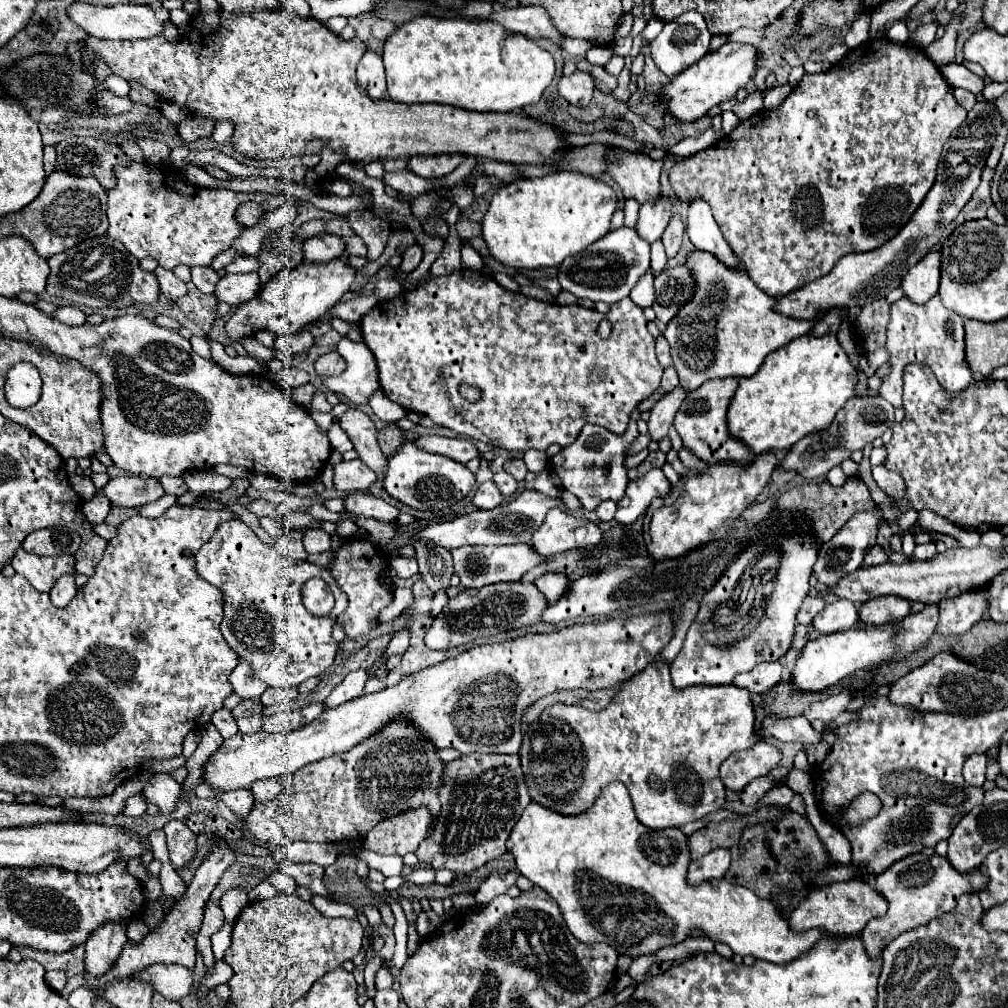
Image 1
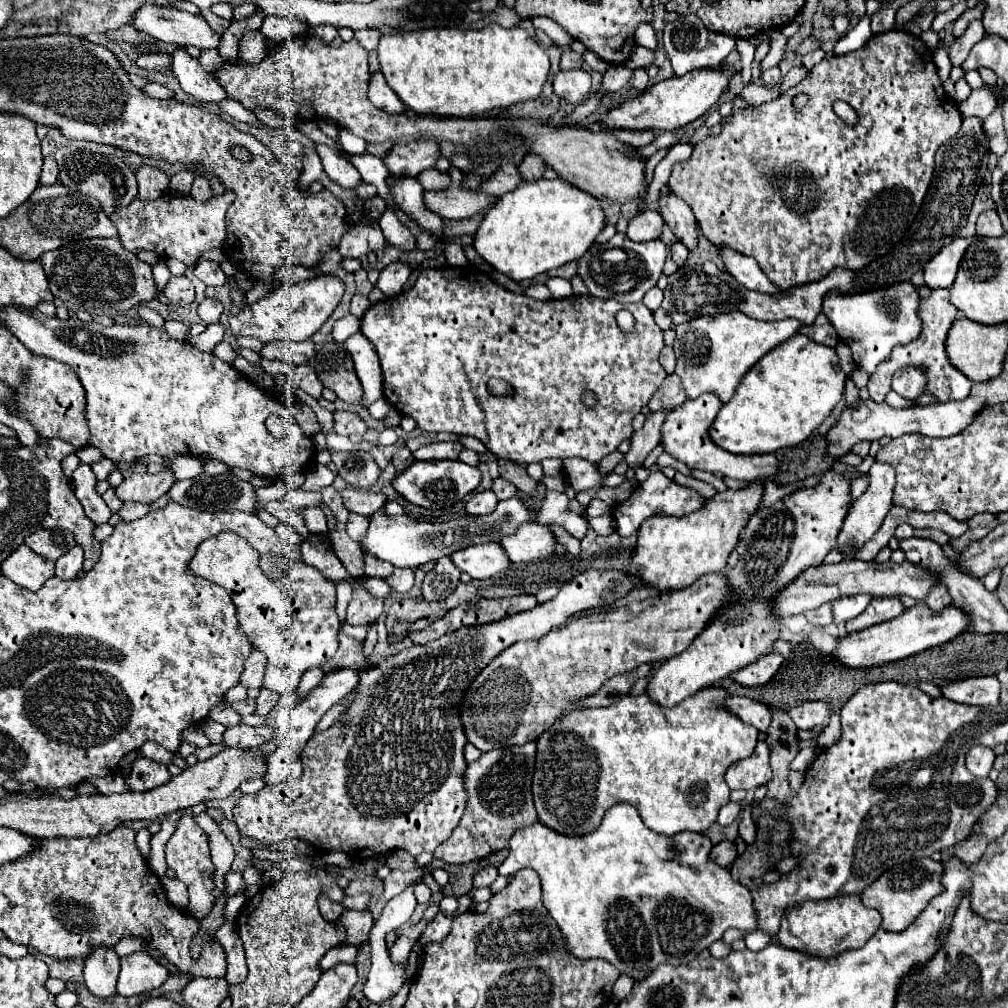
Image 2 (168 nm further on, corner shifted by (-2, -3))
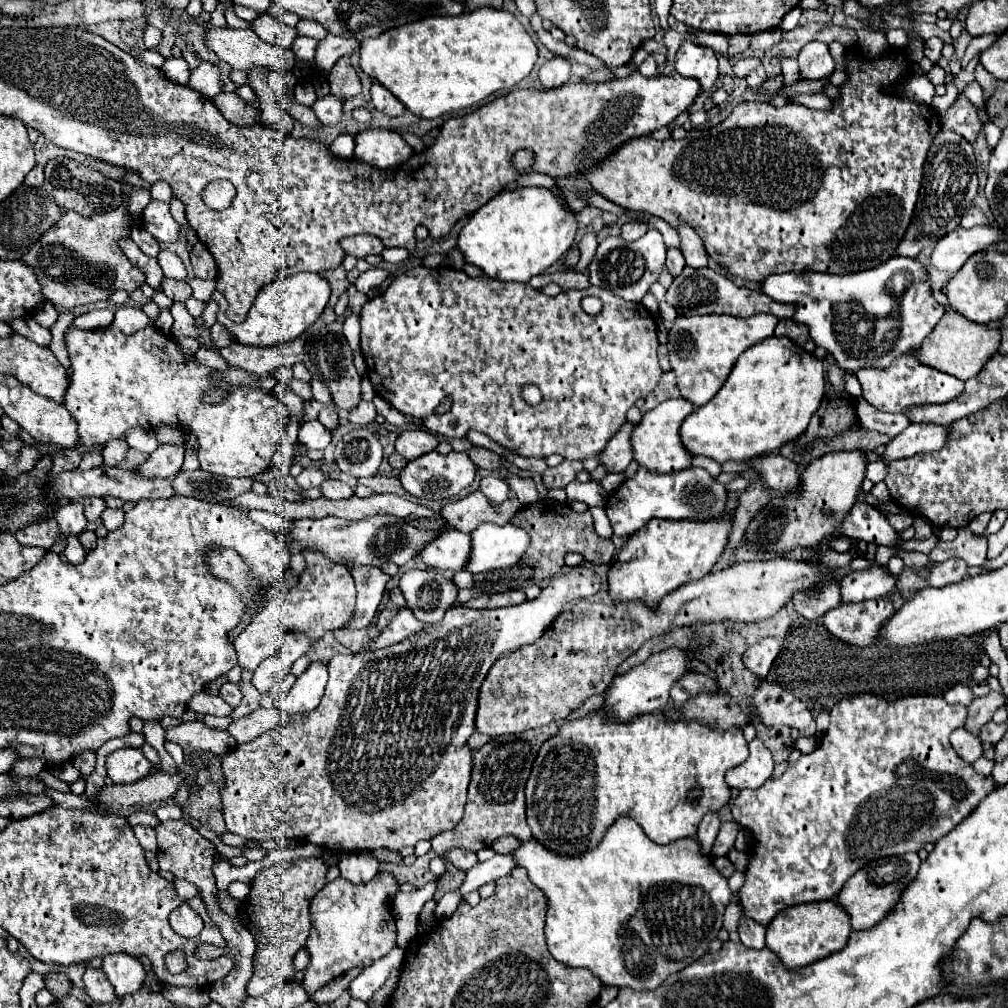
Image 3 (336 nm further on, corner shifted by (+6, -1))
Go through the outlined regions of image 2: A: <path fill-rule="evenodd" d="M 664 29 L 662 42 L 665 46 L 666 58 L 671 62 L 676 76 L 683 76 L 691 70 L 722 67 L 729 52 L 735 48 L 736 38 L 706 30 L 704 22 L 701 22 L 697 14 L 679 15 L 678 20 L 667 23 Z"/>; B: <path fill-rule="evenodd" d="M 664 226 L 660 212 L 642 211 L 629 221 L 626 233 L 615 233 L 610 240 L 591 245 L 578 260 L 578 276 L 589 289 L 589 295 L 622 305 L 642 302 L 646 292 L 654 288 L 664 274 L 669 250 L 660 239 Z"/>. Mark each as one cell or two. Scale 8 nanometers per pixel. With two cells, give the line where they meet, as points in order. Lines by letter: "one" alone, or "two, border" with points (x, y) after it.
A: one
B: two, border (626, 232), (626, 235), (636, 242), (659, 238)

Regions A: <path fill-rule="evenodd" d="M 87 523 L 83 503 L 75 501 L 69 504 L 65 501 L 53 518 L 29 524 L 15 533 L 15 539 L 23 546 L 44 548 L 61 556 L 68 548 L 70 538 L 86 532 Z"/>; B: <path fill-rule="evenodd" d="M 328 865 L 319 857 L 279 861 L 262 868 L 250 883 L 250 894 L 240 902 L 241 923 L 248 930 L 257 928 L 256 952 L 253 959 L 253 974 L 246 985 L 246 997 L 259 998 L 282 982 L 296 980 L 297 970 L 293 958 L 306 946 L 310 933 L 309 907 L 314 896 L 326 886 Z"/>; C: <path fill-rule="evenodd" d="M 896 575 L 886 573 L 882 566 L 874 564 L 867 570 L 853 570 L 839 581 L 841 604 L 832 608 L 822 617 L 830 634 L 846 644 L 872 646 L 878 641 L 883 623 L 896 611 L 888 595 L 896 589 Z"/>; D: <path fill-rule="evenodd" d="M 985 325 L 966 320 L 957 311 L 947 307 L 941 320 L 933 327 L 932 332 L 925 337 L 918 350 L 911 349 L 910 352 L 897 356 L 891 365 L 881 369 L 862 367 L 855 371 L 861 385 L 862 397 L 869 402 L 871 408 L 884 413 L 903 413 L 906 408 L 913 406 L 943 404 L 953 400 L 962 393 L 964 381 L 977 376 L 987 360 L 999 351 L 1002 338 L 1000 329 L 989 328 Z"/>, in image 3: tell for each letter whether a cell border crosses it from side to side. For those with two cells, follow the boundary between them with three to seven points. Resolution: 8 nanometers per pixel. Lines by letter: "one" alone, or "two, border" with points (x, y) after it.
A: two, border (53, 518), (60, 529), (60, 534), (48, 550)
B: one
C: two, border (887, 597), (879, 596), (857, 603), (841, 603)
D: two, border (917, 350), (917, 357), (921, 361), (954, 375), (963, 381)

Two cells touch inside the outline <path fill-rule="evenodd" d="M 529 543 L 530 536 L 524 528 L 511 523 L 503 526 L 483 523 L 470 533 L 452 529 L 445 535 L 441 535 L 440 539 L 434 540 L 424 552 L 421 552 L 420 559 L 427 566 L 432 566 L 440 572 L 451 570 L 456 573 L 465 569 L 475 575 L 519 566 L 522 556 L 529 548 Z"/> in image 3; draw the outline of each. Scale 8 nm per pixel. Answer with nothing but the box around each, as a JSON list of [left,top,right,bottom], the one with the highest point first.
[[465,523,530,575],[420,529,471,573]]

